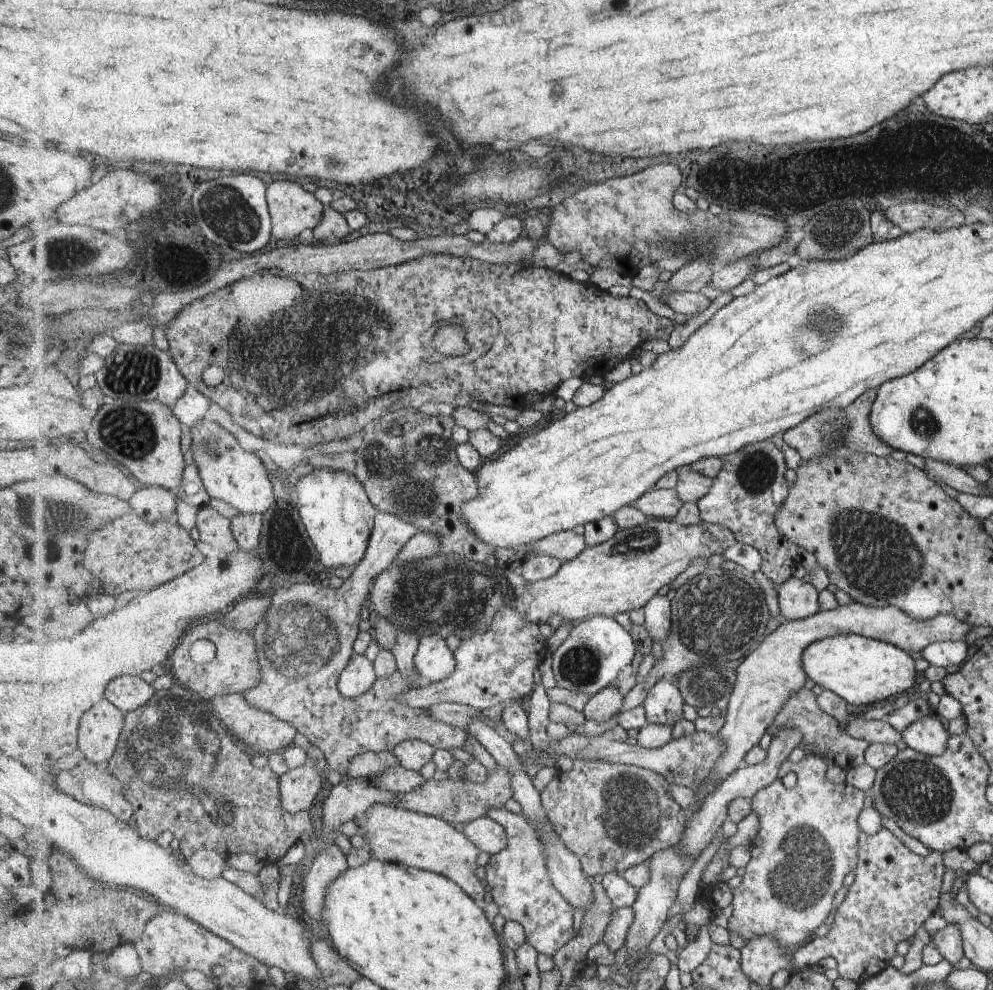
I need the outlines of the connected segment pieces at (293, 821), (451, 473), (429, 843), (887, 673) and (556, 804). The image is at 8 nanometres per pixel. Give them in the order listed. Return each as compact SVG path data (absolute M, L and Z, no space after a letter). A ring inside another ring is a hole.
M175 682L169 689L156 691L145 706L126 714L123 738L119 738L115 754L107 760L107 771L131 789L140 787L143 790L133 804L133 818L143 838L154 841L165 830L170 831L179 839L178 854L185 860L197 850L198 844L201 848L209 845L227 855L248 852L263 864L275 864L303 834L313 834L311 814L285 810L280 794L280 776L267 766L257 768L251 764L251 756L233 744L233 737L219 722L213 706L199 693ZM155 750L171 750L172 755L167 761L157 755L151 758Z
M407 406L407 408L403 408L403 410L397 412L388 412L384 416L379 417L378 421L371 422L367 427L361 446L356 451L358 458L356 460L355 473L359 477L359 480L366 486L367 492L370 494L371 502L374 503L379 512L400 516L403 520L407 519L415 524L415 526L418 526L420 531L427 531L439 535L439 538L442 540L442 551L437 553L438 556L446 551L454 557L460 557L462 554L463 557L468 557L473 561L481 563L483 562L485 553L493 554L494 548L486 547L484 542L474 533L474 530L471 530L466 518L463 518L463 506L467 504L467 501L477 498L479 494L479 479L476 477L476 473L467 470L458 459L456 448L459 444L454 439L455 425L457 425L457 422L451 414L449 416L428 416L418 409L413 408L413 406Z
M375 803L357 820L358 832L363 834L372 849L373 857L385 862L399 863L446 875L459 883L475 900L485 900L485 888L477 878L481 849L450 822L433 815L393 806L391 803Z
M855 633L813 642L802 654L802 665L807 678L814 682L817 690L836 692L855 706L876 705L895 694L908 693L915 680L913 660L907 656L907 652L891 643Z
M579 757L573 760L572 770L558 771L542 795L555 832L580 858L589 879L612 872L623 874L655 853L675 847L688 824L689 811L673 800L670 782L637 764L591 764Z

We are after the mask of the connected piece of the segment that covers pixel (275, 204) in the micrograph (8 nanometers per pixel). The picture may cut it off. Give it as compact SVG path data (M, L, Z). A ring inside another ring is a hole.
M291 180L273 181L267 189L272 236L297 240L303 230L313 231L323 220L326 205L312 188Z

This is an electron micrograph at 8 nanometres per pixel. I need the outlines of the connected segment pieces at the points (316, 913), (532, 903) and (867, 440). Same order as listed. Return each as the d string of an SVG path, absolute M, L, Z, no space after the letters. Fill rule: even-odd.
M333 843L331 848L323 850L319 858L303 874L305 887L305 904L303 909L306 916L303 919L314 919L322 922L325 908L326 892L343 873L350 868L346 854Z
M493 807L487 815L506 827L509 835L508 847L492 855L485 866L493 901L500 906L499 912L507 921L517 921L524 926L531 946L553 958L573 938L575 906L554 885L543 841L523 812L517 814L505 807Z
M878 389L870 390L862 394L857 401L845 410L835 407L821 411L798 424L795 428L784 432L783 440L788 446L794 448L803 460L817 459L824 454L841 449L886 457L889 455L889 445L883 444L882 439L879 438L870 423L872 406L877 397Z

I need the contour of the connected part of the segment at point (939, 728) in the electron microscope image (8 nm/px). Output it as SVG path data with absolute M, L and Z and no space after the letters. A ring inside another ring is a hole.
M922 716L906 726L901 732L906 746L924 755L940 755L946 749L948 732L937 717Z

